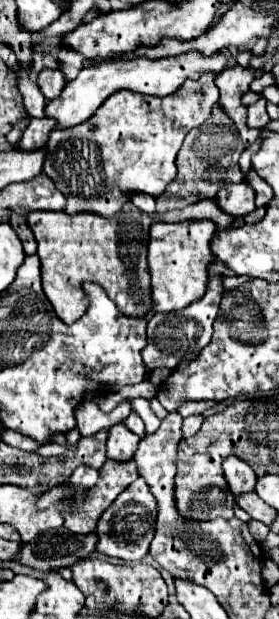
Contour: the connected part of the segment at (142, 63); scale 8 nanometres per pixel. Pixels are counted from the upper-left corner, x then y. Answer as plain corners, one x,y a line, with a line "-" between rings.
191,51
185,55
177,57
163,57
163,59
149,59
149,57
135,57
135,59
115,59
115,61
103,61
103,63
93,63
81,69
75,81
67,83
63,93
49,101
45,107
47,117
57,121
57,129
73,127
83,121
87,121
107,97
111,97
117,91
133,91
141,95
155,95
155,97
165,97
175,93
185,79
199,79
203,73
221,73
227,65
227,57
223,53
213,53
209,57

